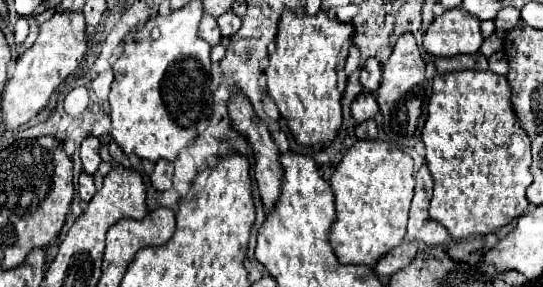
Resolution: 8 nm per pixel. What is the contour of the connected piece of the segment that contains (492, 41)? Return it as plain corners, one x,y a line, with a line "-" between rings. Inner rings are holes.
493,33
493,35
489,35
485,41
483,41
483,45
481,45
481,53
485,53
487,57
491,57
493,53
497,53
501,49
501,39
497,37
497,33

